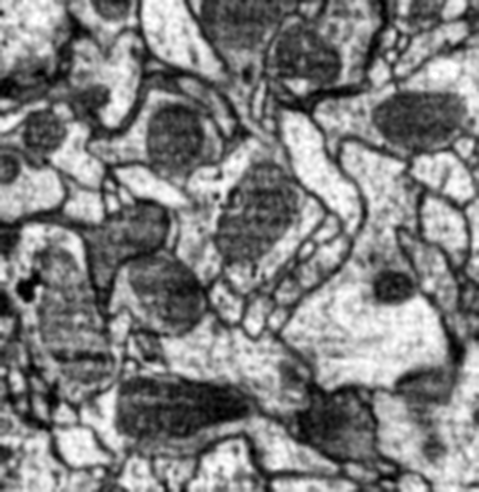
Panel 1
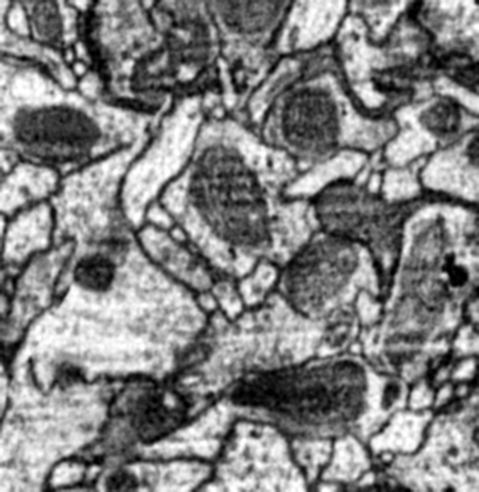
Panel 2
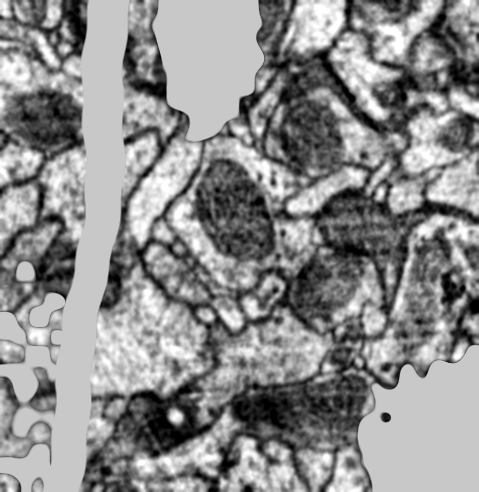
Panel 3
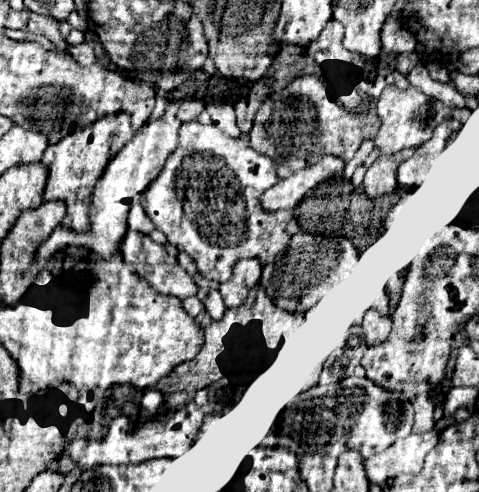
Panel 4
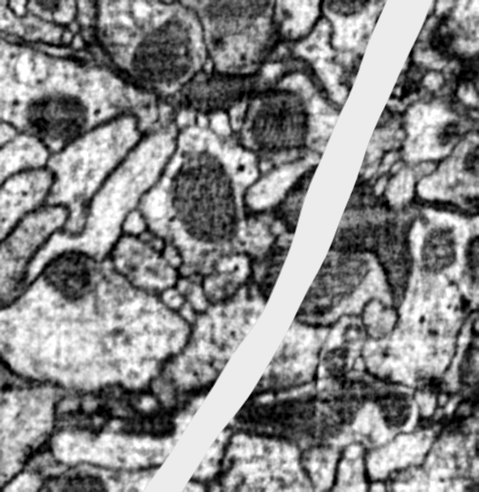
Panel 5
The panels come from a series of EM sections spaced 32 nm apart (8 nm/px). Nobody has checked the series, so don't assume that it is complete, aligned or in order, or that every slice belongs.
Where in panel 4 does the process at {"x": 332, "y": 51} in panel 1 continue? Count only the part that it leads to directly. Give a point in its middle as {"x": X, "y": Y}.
{"x": 161, "y": 44}

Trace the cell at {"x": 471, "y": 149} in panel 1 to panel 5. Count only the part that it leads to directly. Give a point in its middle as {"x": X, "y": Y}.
{"x": 3, "y": 134}

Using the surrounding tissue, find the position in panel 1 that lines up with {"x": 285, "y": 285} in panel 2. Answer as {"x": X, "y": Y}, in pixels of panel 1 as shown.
{"x": 200, "y": 300}

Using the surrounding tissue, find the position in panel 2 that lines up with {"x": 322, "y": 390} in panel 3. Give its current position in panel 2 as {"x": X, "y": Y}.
{"x": 317, "y": 374}

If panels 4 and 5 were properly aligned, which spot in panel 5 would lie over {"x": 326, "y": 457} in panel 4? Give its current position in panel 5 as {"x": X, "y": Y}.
{"x": 328, "y": 453}

